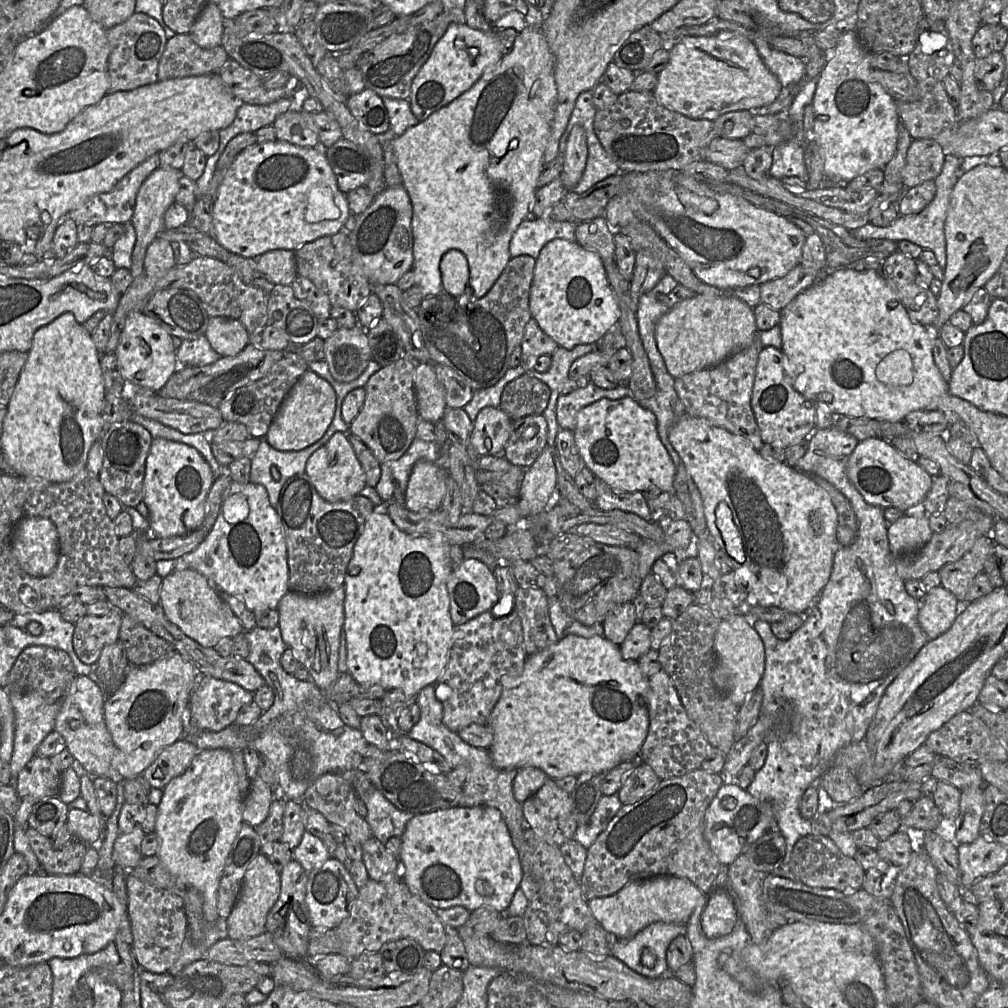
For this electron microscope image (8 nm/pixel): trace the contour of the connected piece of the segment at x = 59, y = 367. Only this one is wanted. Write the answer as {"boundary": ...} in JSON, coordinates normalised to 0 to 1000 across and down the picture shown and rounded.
{"boundary":[[[70,310],[63,311],[34,330],[28,356],[20,369],[3,418],[1,449],[13,467],[13,470],[5,471],[33,472],[63,479],[84,464],[90,442],[103,428],[101,409],[104,385],[99,354],[91,332],[76,319]]]}

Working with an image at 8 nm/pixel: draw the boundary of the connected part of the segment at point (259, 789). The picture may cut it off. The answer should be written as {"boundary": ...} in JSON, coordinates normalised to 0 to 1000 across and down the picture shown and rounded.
{"boundary":[[[257,770],[251,772],[241,793],[241,815],[252,821],[259,817],[267,807],[270,795],[269,782]]]}

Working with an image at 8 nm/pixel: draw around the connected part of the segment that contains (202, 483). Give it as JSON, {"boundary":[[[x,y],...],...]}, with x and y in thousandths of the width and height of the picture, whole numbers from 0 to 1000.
{"boundary":[[[153,435],[142,477],[142,498],[148,507],[149,529],[156,534],[169,534],[196,526],[203,513],[204,494],[212,477],[207,460],[192,443]]]}

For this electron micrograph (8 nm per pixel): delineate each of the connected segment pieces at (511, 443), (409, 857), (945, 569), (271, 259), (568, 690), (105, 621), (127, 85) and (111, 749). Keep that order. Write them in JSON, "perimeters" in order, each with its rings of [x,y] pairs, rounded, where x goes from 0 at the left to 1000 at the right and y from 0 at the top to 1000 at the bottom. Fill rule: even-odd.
{"perimeters":[[[[539,411],[509,418],[499,451],[509,461],[525,464],[543,442],[543,418]]],[[[450,800],[421,808],[412,808],[403,817],[397,830],[399,873],[409,887],[431,902],[459,899],[466,905],[474,901],[487,901],[501,906],[515,881],[519,863],[504,820],[495,804],[484,800]],[[474,873],[480,873],[489,880],[488,888],[476,888],[471,881]]],[[[974,532],[951,556],[934,563],[931,565],[934,581],[941,585],[950,596],[957,595],[966,573],[975,566],[985,541],[982,532]]],[[[269,248],[254,258],[257,268],[271,283],[289,283],[296,274],[292,249]]],[[[563,630],[540,645],[523,652],[517,670],[513,672],[499,671],[497,674],[498,687],[492,697],[485,714],[489,723],[490,733],[484,743],[489,759],[496,764],[517,763],[531,761],[540,765],[548,773],[561,770],[570,770],[581,766],[601,767],[614,758],[628,754],[635,749],[636,740],[642,730],[644,720],[643,691],[644,677],[640,672],[632,656],[620,655],[614,645],[614,641],[602,635],[599,631],[579,633],[571,630]]],[[[115,603],[102,611],[84,610],[75,617],[72,643],[76,652],[86,660],[93,660],[101,644],[118,635],[121,608]]],[[[133,12],[125,21],[105,29],[109,45],[108,91],[128,90],[157,80],[157,64],[166,38],[157,21],[146,14]]],[[[76,671],[61,696],[54,724],[63,730],[64,740],[88,768],[113,773],[118,769],[111,760],[116,742],[104,718],[104,694],[102,684],[92,673]]]]}

